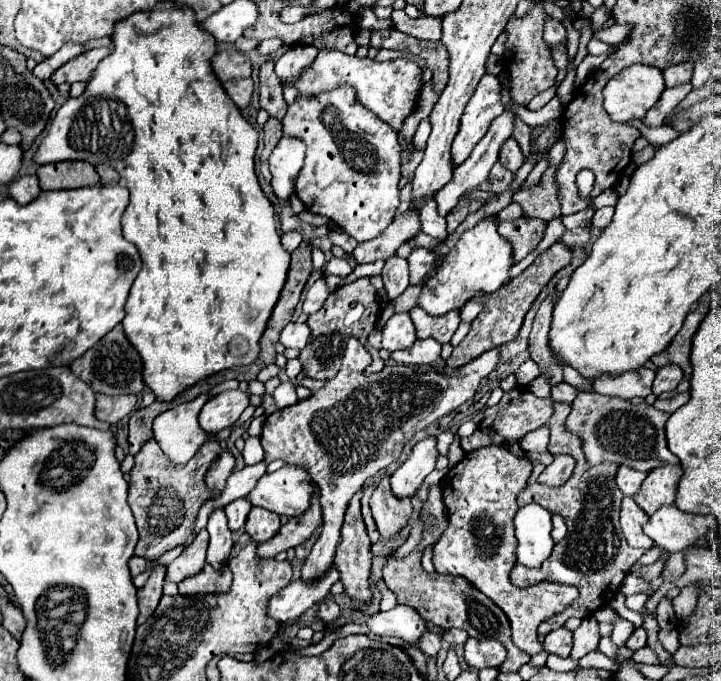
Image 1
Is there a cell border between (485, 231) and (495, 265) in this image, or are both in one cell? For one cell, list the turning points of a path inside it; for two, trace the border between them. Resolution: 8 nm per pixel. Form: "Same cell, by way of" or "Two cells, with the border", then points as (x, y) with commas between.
Same cell, by way of (496, 248)

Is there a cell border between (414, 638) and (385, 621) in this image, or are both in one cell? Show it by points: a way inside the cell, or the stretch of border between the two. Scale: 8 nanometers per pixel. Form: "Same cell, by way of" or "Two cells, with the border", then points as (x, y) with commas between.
Same cell, by way of (399, 625)

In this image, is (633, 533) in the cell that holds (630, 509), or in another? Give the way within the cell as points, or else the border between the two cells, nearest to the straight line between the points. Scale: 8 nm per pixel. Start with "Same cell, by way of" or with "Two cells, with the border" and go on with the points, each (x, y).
Same cell, by way of (630, 521)

